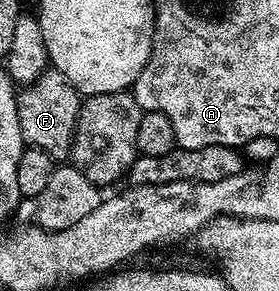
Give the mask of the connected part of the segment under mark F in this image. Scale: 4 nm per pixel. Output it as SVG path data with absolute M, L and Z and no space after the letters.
M55 69L43 71L18 95L18 125L22 129L25 144L42 149L53 160L67 160L72 149L72 135L76 131L76 122L80 116L81 102L80 92L72 88L70 81L66 81L62 73Z

